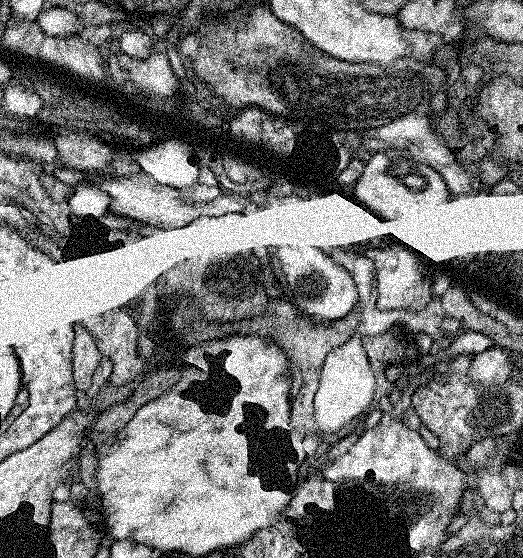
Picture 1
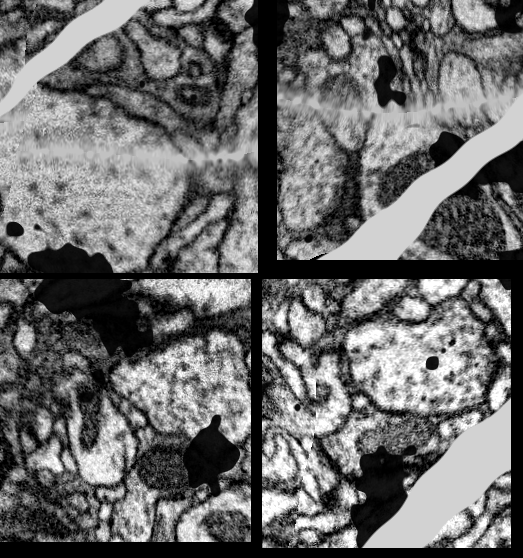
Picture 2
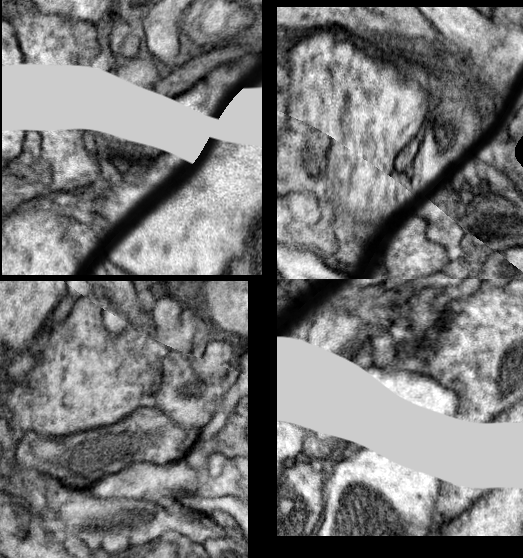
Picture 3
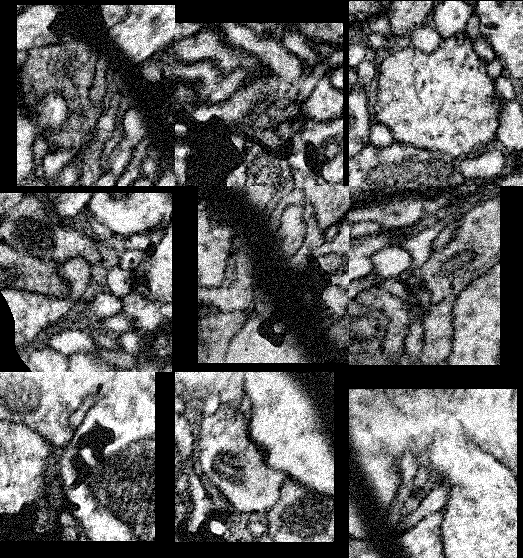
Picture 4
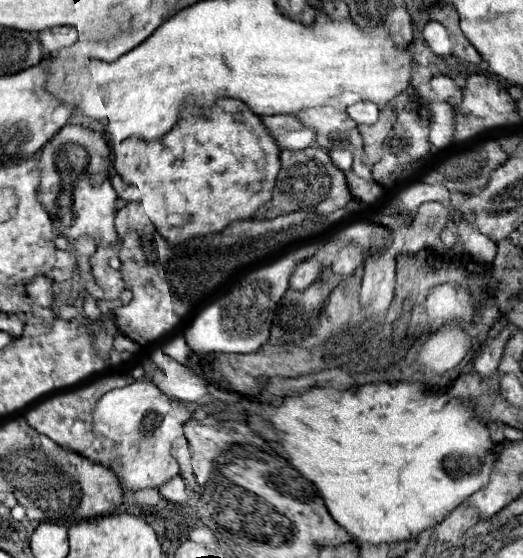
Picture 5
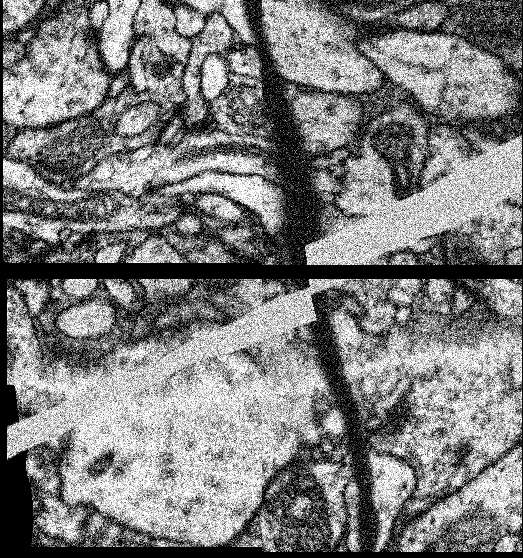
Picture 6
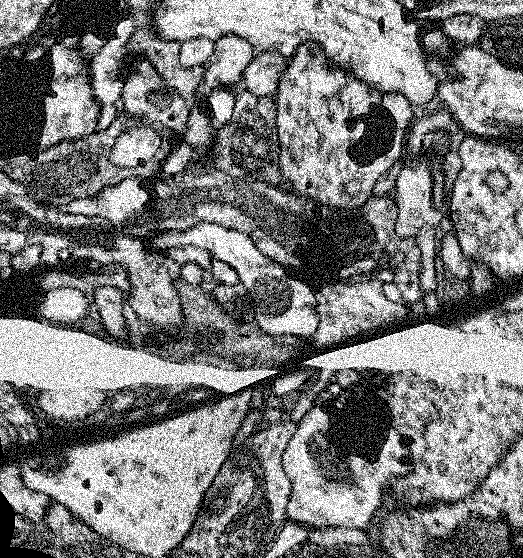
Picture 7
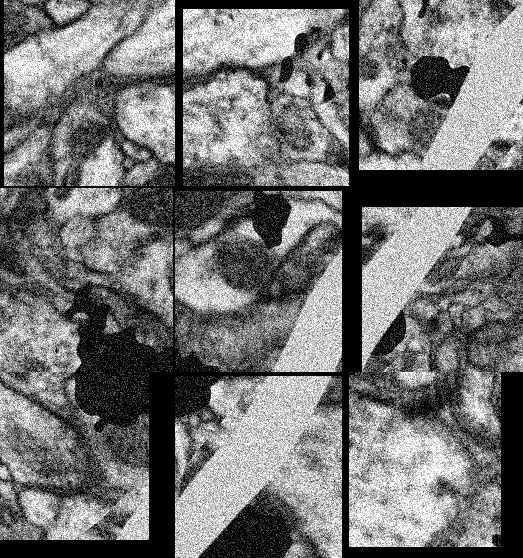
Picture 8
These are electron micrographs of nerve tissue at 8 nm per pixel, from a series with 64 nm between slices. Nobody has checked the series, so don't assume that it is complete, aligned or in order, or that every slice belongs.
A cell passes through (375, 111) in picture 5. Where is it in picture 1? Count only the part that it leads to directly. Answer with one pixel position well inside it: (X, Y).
(136, 43)

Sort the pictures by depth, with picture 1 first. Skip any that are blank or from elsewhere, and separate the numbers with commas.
1, 4, 2, 3, 8, 6, 7, 5

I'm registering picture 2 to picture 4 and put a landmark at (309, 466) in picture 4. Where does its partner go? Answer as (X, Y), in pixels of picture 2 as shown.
(15, 241)

